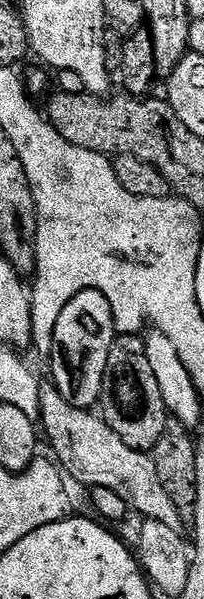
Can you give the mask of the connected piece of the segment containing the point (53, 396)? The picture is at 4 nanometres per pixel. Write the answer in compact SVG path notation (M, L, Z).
M46 382L39 387L36 408L42 411L40 428L45 443L46 440L50 443L55 458L62 463L61 471L71 481L74 479L78 484L87 484L86 488L90 490L98 487L112 490L113 494L118 494L124 500L131 513L146 520L161 522L163 526L168 526L168 530L183 531L183 513L172 506L172 498L168 498L164 486L160 486L153 455L124 446L120 434L105 424L101 415L72 406L55 390L53 383Z

